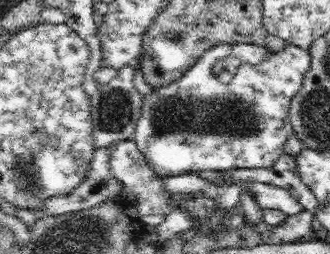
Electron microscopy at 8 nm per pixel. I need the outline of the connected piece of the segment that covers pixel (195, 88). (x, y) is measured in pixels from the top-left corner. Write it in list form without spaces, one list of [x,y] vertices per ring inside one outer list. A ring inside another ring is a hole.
[[[221,43],[211,47],[183,78],[143,95],[142,115],[135,127],[133,140],[155,176],[163,179],[190,172],[223,173],[235,169],[271,168],[284,152],[285,142],[293,135],[289,109],[310,68],[308,51],[292,44],[278,53],[253,43]]]

